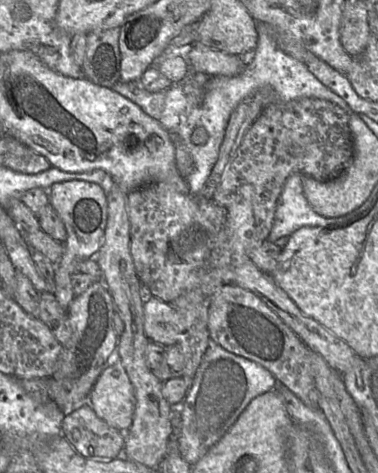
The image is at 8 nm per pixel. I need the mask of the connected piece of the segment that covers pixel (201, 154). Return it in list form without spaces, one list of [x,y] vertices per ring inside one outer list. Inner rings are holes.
[[[256,23],[256,30],[258,44],[252,53],[251,61],[244,70],[233,77],[213,76],[209,81],[201,105],[203,111],[200,115],[201,124],[198,125],[206,129],[208,140],[204,144],[193,144],[189,141],[187,146],[194,160],[193,171],[186,177],[189,193],[192,195],[198,194],[205,186],[217,161],[229,118],[242,101],[255,97],[261,100],[265,107],[271,103],[287,103],[300,98],[317,98],[330,101],[349,114],[353,112],[346,101],[321,83],[304,63],[282,51],[264,24]]]

